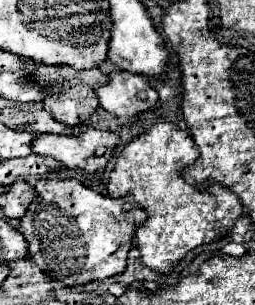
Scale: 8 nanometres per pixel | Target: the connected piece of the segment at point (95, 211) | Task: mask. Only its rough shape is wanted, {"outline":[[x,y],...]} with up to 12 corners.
{"outline":[[75,178],[37,180],[59,224],[19,220],[29,258],[65,286],[125,270],[139,206]]}

